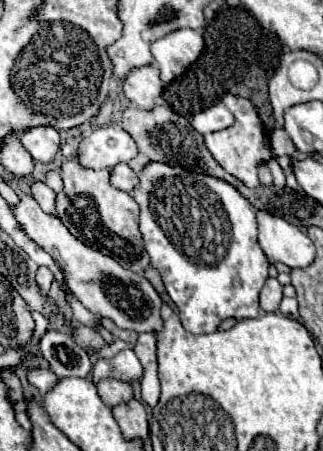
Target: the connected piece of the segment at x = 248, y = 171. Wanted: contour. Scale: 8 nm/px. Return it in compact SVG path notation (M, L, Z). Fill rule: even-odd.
M225 94L221 100L233 112L235 122L225 130L207 134L205 136L205 146L209 148L213 158L225 168L225 172L229 172L237 180L241 180L245 186L257 188L259 186L257 168L259 168L259 164L269 162L271 156L273 156L269 140L267 140L265 132L263 132L263 122L261 122L261 118L257 114L257 108L251 104L251 100L239 98L239 96L233 96L233 94Z

